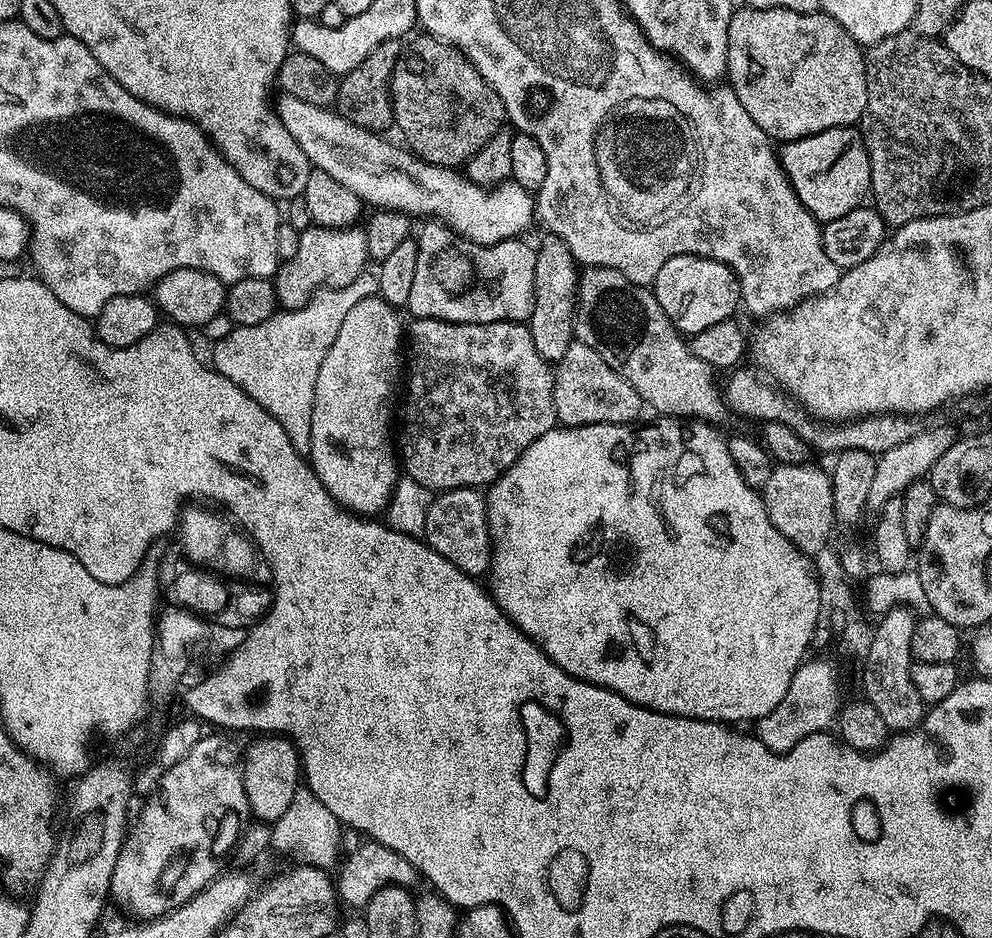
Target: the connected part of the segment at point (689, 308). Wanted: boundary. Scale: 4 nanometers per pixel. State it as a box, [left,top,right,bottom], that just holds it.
[654,254,741,338]

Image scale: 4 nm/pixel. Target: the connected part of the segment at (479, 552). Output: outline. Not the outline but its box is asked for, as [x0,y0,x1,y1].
[422,488,492,577]

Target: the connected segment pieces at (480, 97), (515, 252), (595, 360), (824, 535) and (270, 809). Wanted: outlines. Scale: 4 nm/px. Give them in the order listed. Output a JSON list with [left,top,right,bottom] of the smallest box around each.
[[392,38,505,168],[406,222,534,324],[554,339,642,428],[762,464,838,558],[242,734,302,822]]

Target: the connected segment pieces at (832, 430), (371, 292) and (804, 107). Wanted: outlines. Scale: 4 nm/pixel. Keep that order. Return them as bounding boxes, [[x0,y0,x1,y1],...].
[[722,366,918,454],[210,271,380,453],[727,6,866,142]]

